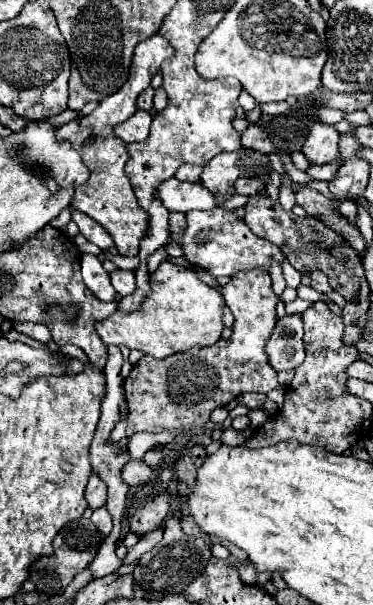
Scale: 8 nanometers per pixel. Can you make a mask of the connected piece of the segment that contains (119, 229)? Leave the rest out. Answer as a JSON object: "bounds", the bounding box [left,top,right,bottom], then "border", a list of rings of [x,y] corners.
{"bounds":[56,34,172,256],"border":[[[154,34],[150,42],[142,42],[140,46],[136,46],[128,82],[116,94],[104,98],[94,112],[90,112],[88,116],[82,116],[80,120],[72,120],[60,126],[56,134],[58,138],[72,142],[74,150],[82,156],[84,164],[90,170],[88,186],[76,186],[72,208],[78,208],[80,212],[88,214],[104,230],[108,230],[120,256],[138,256],[140,240],[148,234],[148,228],[150,228],[148,224],[150,216],[138,206],[136,196],[130,188],[128,176],[124,174],[124,164],[128,162],[128,150],[126,150],[126,144],[120,138],[116,138],[114,126],[122,124],[136,112],[138,94],[150,86],[150,78],[158,72],[160,64],[168,60],[170,56],[172,56],[172,46],[168,46],[168,42],[160,38],[160,34]]]}

